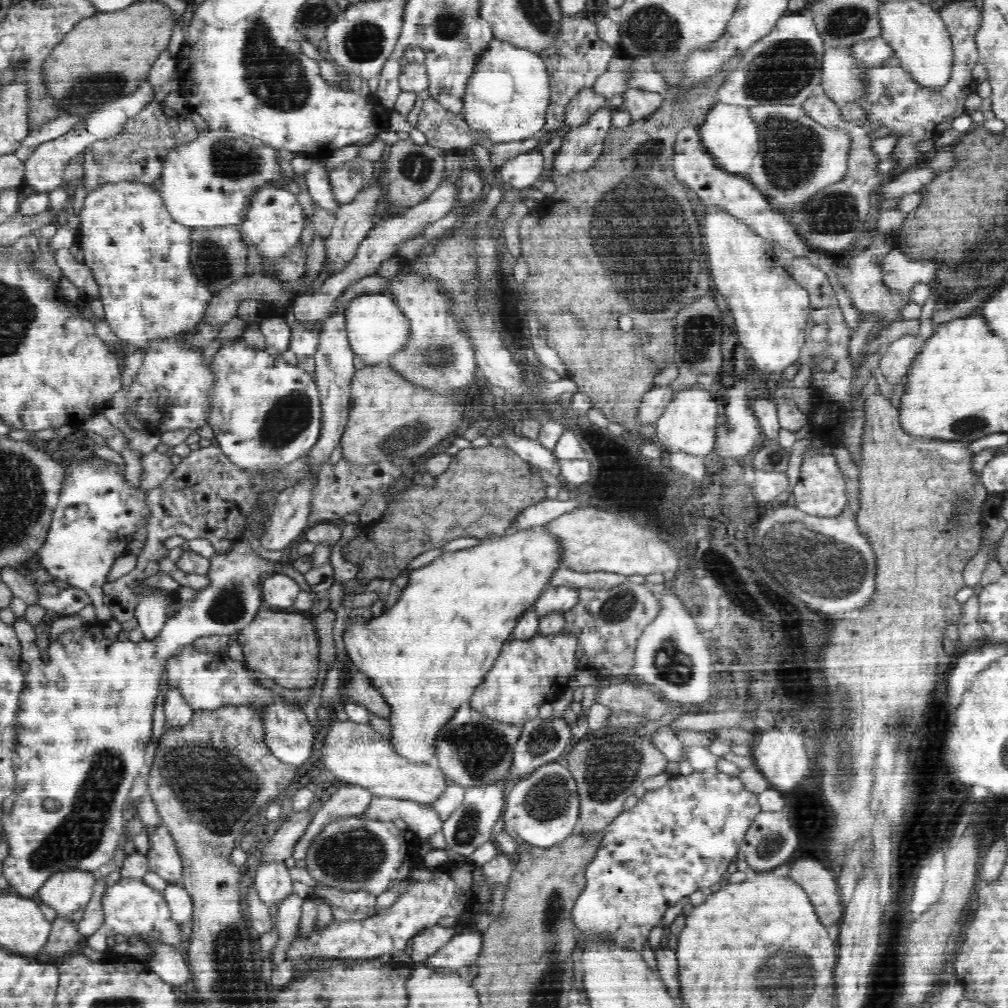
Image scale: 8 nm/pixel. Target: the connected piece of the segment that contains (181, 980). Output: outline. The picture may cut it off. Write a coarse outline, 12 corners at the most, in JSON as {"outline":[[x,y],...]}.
{"outline":[[154,947],[147,966],[162,980],[180,986],[189,966],[180,953]]}

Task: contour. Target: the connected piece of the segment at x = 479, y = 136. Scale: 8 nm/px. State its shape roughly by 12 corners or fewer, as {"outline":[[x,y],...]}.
{"outline":[[432,97],[423,100],[416,128],[445,152],[498,143],[451,115]]}

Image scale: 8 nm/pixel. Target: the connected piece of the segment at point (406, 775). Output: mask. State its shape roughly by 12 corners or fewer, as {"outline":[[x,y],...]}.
{"outline":[[338,721],[326,768],[373,795],[432,806],[450,786],[370,723]]}

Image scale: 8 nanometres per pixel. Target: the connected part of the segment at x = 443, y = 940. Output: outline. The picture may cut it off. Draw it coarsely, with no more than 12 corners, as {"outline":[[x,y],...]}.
{"outline":[[424,927],[412,936],[414,963],[439,952],[455,927]]}

